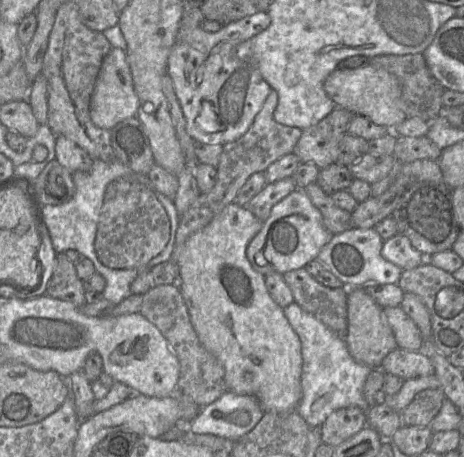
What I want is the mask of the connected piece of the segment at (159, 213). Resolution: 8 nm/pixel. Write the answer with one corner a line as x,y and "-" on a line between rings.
118,178
106,187
103,204
100,210
99,222
94,241
94,248
98,259
110,269
137,269
138,276
130,285
131,294
145,294
155,285
148,263
160,254
169,242
171,223
168,214
157,198
154,191
134,180

